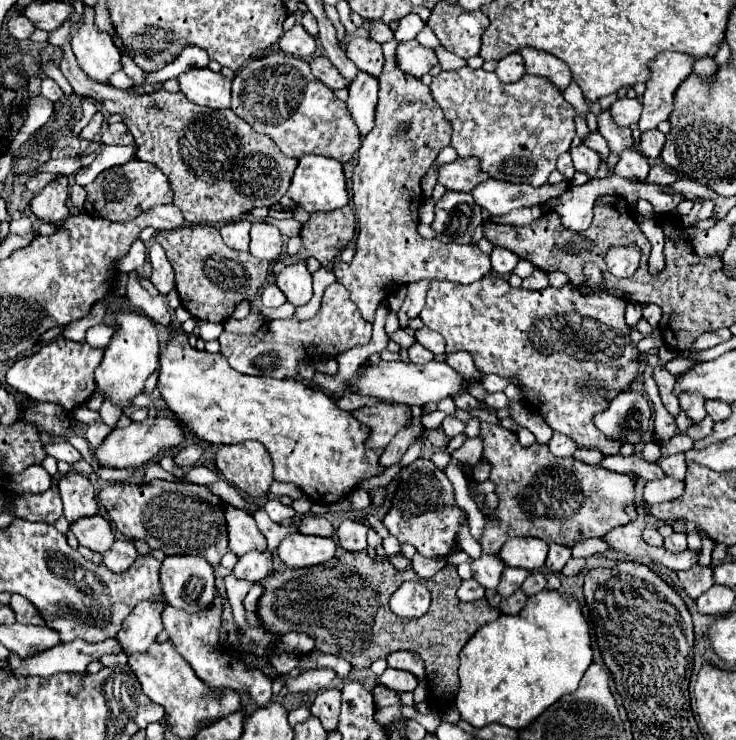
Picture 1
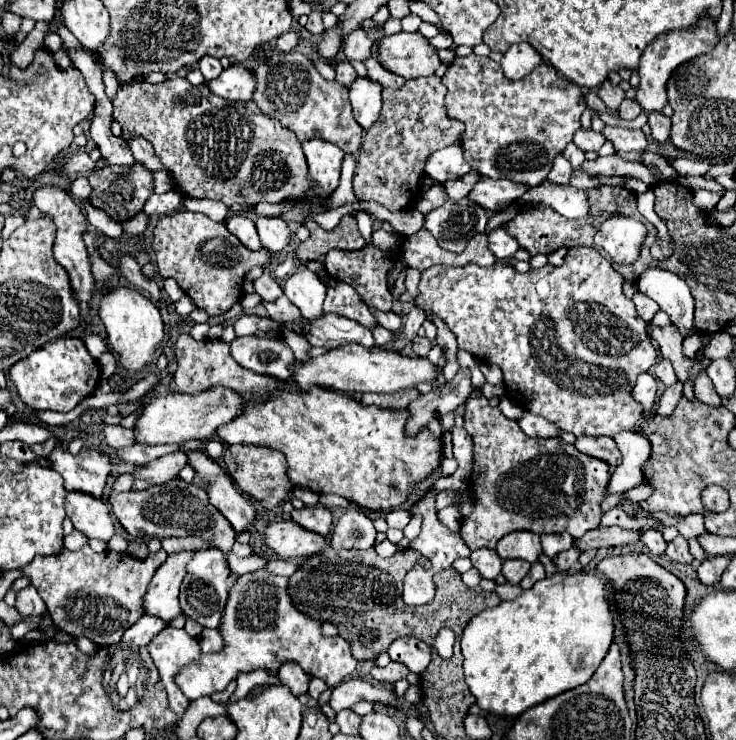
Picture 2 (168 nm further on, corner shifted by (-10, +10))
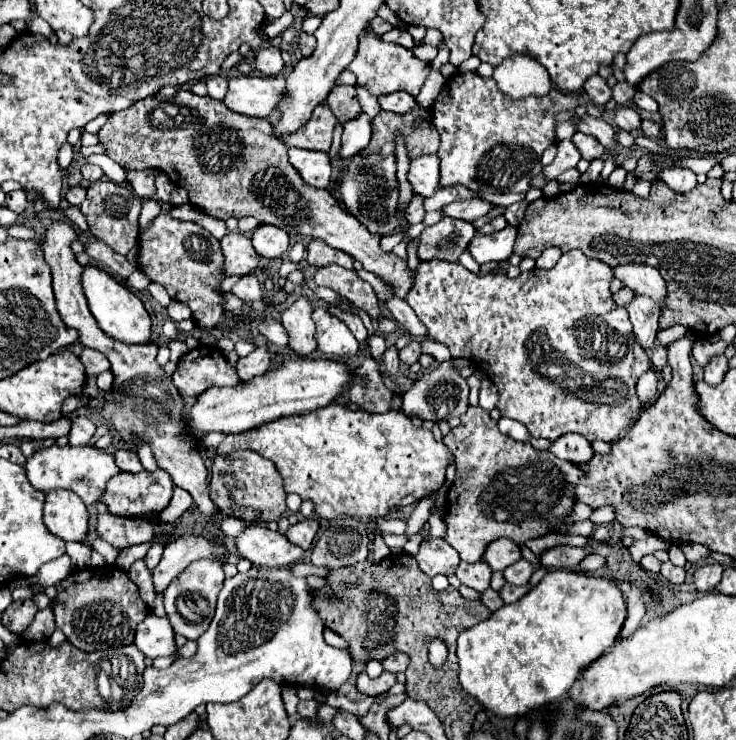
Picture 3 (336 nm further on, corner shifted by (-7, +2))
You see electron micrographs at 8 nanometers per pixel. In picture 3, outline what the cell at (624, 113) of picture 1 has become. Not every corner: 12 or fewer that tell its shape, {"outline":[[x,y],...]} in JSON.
{"outline":[[623,106],[615,114],[615,124],[633,132],[641,126],[635,108]]}

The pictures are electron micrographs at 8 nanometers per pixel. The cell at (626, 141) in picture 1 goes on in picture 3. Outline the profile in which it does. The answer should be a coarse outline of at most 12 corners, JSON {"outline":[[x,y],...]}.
{"outline":[[591,76],[585,84],[589,100],[605,106],[611,88],[601,76]]}

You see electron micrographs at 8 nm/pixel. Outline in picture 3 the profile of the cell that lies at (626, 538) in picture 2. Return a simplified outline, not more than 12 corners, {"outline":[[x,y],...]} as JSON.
{"outline":[[591,546],[551,548],[539,556],[549,570],[573,568],[593,550]]}

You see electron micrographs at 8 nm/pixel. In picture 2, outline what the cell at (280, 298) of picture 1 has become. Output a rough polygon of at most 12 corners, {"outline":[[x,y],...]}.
{"outline":[[270,272],[254,282],[254,292],[272,302],[282,296],[280,284]]}

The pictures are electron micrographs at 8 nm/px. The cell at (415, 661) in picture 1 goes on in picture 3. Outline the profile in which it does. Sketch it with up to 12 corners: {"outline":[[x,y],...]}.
{"outline":[[403,652],[383,660],[383,668],[393,674],[405,672],[409,656]]}

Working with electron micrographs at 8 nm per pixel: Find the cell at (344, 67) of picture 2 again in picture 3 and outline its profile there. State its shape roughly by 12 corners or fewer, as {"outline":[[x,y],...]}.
{"outline":[[335,84],[327,104],[343,124],[361,112],[355,88]]}

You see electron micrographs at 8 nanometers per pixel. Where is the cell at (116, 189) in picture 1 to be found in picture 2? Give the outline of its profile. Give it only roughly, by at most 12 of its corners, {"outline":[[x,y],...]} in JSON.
{"outline":[[102,166],[88,176],[90,204],[114,222],[142,212],[152,172]]}

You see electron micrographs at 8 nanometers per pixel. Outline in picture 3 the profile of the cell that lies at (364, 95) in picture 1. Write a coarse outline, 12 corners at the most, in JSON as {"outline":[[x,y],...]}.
{"outline":[[365,112],[343,124],[341,156],[351,158],[369,144]]}

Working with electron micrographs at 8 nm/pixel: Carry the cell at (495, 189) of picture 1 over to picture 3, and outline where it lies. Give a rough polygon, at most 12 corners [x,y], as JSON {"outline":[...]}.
{"outline":[[469,198],[445,206],[451,218],[473,222],[493,210],[485,198]]}

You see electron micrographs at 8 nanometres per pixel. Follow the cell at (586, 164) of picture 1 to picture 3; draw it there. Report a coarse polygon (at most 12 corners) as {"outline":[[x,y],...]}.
{"outline":[[573,134],[573,144],[585,160],[601,158],[603,148],[595,138]]}

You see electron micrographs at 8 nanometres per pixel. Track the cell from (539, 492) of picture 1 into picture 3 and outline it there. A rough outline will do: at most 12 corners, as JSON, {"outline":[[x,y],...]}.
{"outline":[[479,406],[443,438],[457,460],[447,536],[493,540],[561,528],[583,470],[515,442]]}

